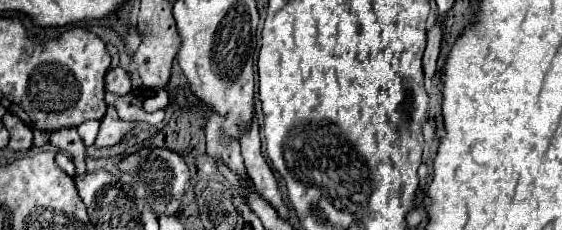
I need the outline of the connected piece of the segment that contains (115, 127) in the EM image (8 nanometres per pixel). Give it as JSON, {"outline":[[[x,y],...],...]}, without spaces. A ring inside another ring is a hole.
{"outline":[[[115,106],[107,108],[105,118],[101,120],[101,128],[99,128],[99,136],[95,140],[97,148],[103,146],[115,146],[121,142],[121,138],[135,128],[135,122],[123,122],[115,110]]]}

